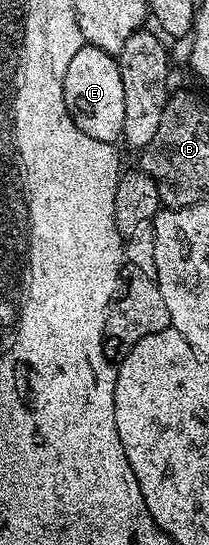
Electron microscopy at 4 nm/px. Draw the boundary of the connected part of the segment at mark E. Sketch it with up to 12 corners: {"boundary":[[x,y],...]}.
{"boundary":[[87,45],[66,69],[74,125],[115,144],[126,115],[111,51]]}

